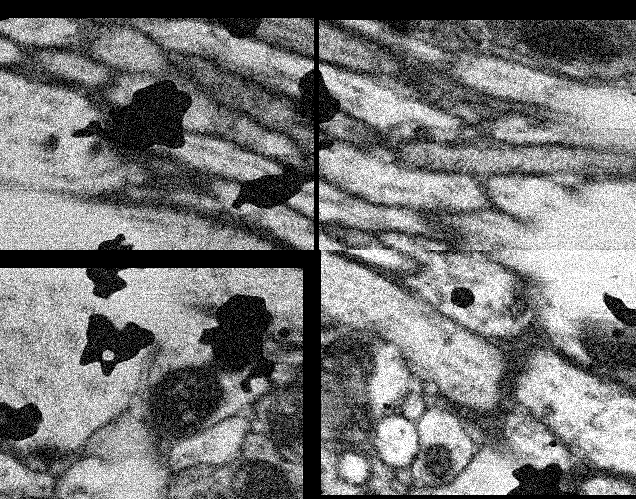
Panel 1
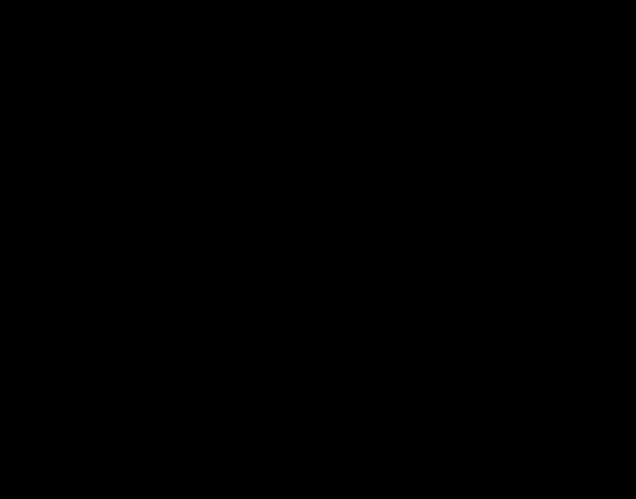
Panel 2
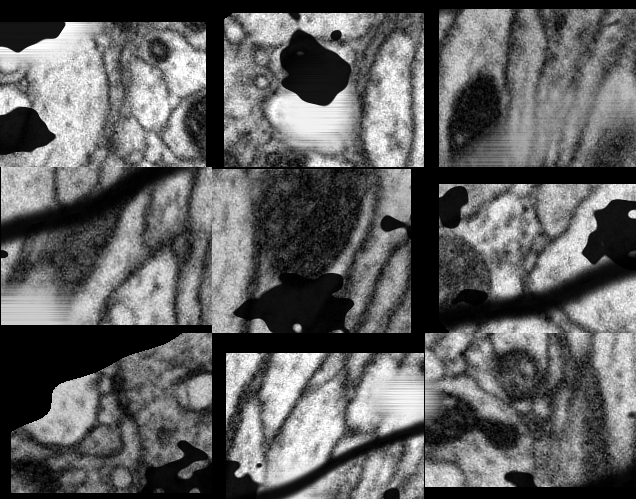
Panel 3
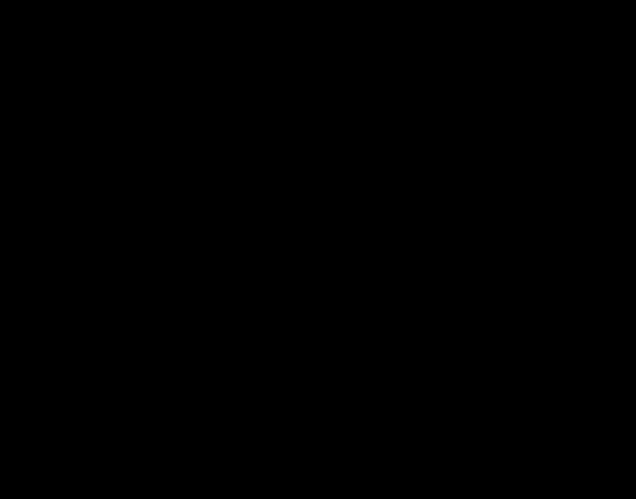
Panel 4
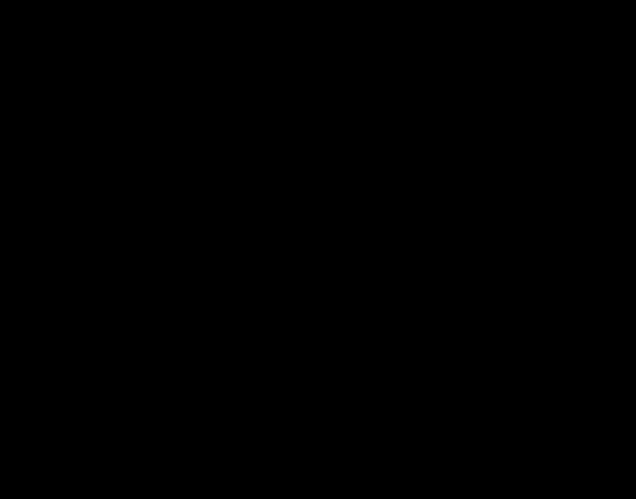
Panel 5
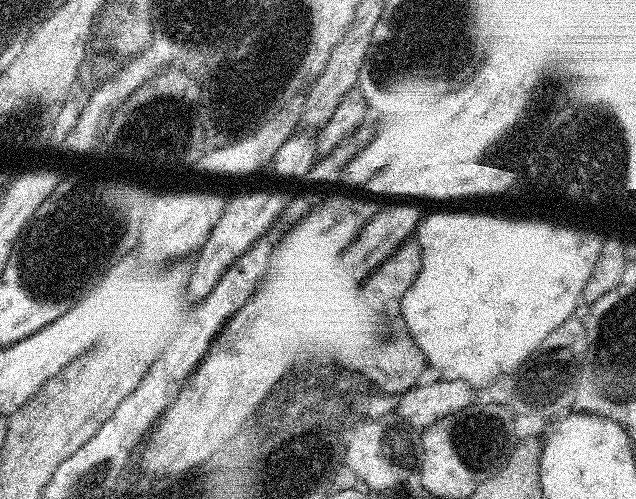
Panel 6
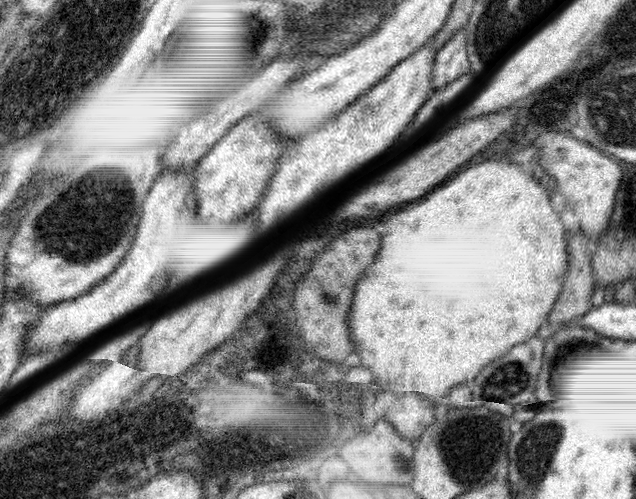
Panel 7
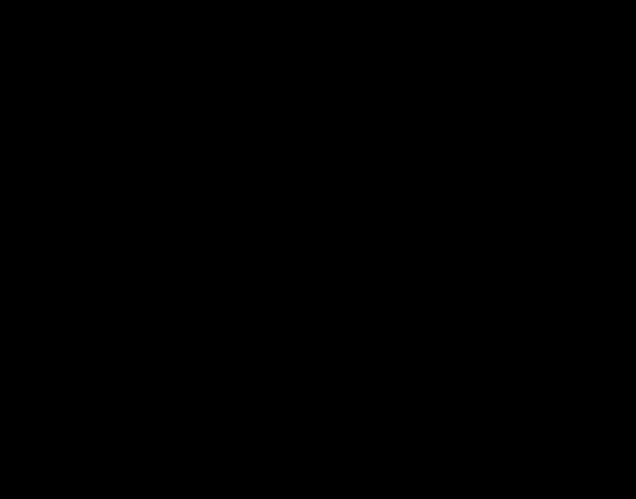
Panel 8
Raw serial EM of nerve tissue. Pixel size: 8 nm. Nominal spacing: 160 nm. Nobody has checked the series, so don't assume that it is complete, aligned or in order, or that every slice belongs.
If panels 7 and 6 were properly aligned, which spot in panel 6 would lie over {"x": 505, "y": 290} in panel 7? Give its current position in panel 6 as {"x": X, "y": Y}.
{"x": 543, "y": 277}

